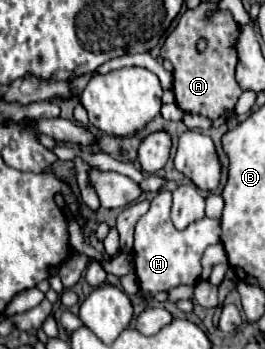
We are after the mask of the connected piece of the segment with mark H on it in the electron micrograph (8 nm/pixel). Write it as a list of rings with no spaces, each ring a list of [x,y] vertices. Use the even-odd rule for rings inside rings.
[[[163,190],[151,200],[151,208],[135,226],[135,244],[133,244],[133,260],[135,274],[139,278],[139,288],[149,294],[157,294],[161,290],[171,290],[179,284],[195,284],[201,274],[201,254],[207,246],[217,244],[221,236],[221,224],[215,218],[205,216],[199,224],[191,224],[185,232],[173,228],[171,218],[171,192]]]

